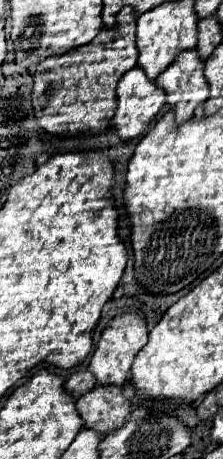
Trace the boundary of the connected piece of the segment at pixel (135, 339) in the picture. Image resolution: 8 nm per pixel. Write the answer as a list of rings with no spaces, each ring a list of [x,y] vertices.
[[[127,309],[109,321],[109,325],[101,333],[101,339],[99,339],[97,349],[89,363],[89,369],[97,377],[99,385],[109,385],[109,383],[123,385],[129,379],[131,363],[133,363],[135,355],[141,351],[141,347],[145,347],[147,333],[149,333],[149,329],[147,329],[145,317],[133,309]]]

